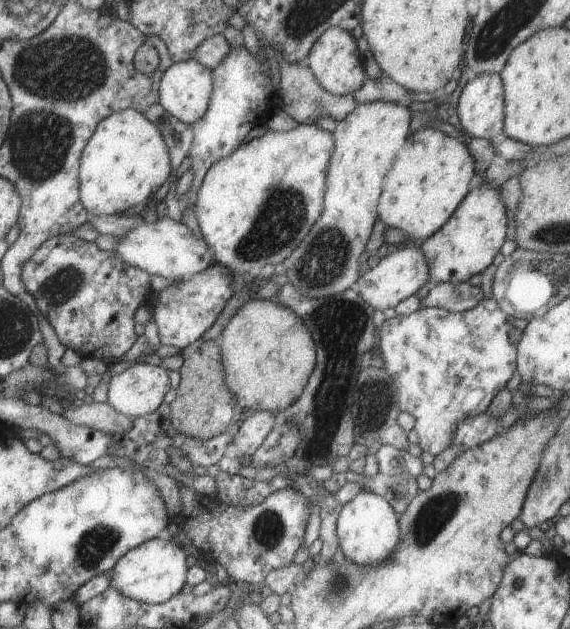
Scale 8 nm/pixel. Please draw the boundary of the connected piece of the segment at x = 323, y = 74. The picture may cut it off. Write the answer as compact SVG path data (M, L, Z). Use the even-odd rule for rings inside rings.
M329 27L313 42L306 61L319 86L333 95L352 94L366 79L362 53L357 49L356 39L350 31L337 27Z

